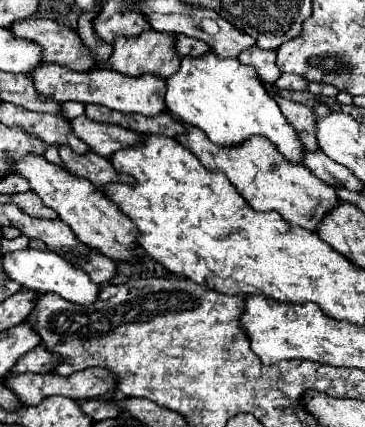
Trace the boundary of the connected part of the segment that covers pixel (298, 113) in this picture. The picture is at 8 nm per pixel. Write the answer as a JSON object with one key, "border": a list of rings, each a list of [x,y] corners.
{"border":[[[264,83],[264,89],[274,97],[274,101],[278,103],[278,107],[284,113],[286,121],[294,127],[296,135],[306,145],[306,149],[316,151],[318,143],[316,143],[316,137],[314,137],[314,111],[312,111],[312,107],[306,107],[302,103],[294,103],[290,99],[280,97],[278,89],[270,83]]]}

